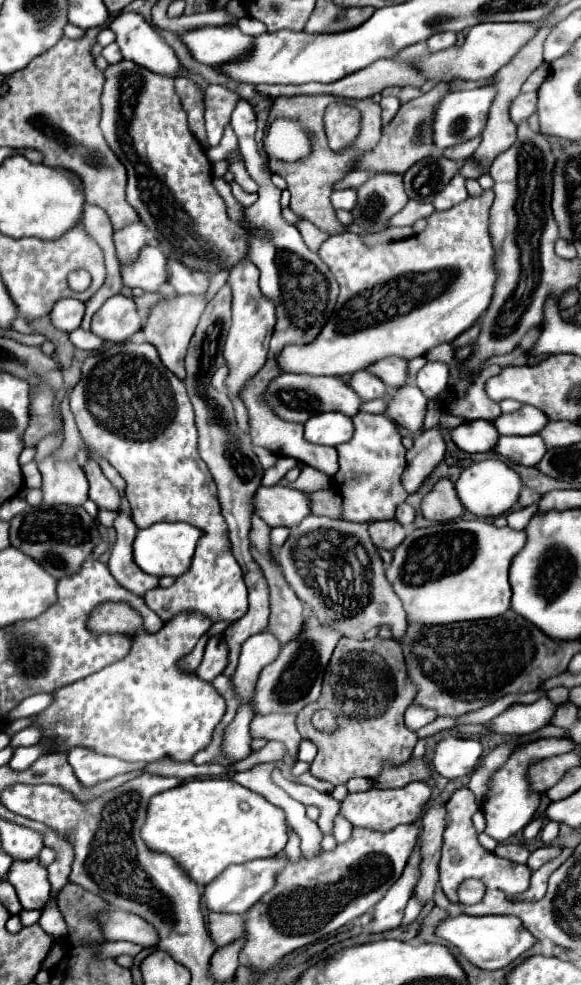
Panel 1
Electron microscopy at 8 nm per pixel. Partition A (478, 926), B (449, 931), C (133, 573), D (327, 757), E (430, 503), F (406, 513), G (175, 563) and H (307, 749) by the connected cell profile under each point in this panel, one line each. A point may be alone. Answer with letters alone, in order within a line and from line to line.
A B
C
D
E
F
G
H

